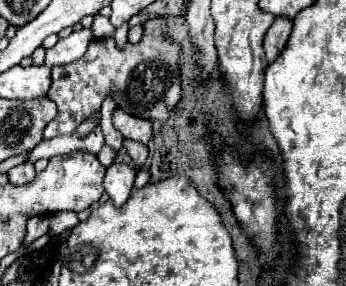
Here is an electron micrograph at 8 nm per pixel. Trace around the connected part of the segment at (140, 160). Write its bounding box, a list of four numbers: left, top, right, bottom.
[124,141,148,165]

